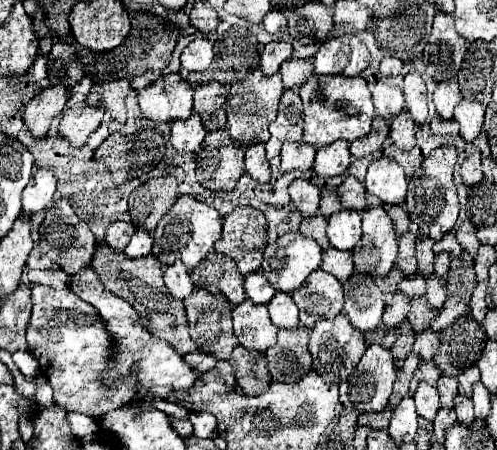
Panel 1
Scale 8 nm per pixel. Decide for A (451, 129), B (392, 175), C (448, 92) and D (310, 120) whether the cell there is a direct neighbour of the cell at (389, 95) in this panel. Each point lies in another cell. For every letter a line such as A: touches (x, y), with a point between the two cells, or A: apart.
A: apart
B: apart
C: apart
D: touches (371, 101)

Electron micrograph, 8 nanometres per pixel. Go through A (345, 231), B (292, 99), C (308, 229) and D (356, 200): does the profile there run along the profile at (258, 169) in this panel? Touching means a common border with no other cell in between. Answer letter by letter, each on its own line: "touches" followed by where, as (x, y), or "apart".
A: apart
B: touches (265, 155)
C: apart
D: apart

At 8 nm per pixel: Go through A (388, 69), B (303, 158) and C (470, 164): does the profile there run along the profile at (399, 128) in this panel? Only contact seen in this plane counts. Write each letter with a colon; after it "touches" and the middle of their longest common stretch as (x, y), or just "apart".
A: apart
B: apart
C: apart

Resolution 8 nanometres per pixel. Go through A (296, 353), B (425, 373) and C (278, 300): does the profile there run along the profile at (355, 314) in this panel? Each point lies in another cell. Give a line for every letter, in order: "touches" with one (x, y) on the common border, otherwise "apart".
A: apart
B: apart
C: apart

